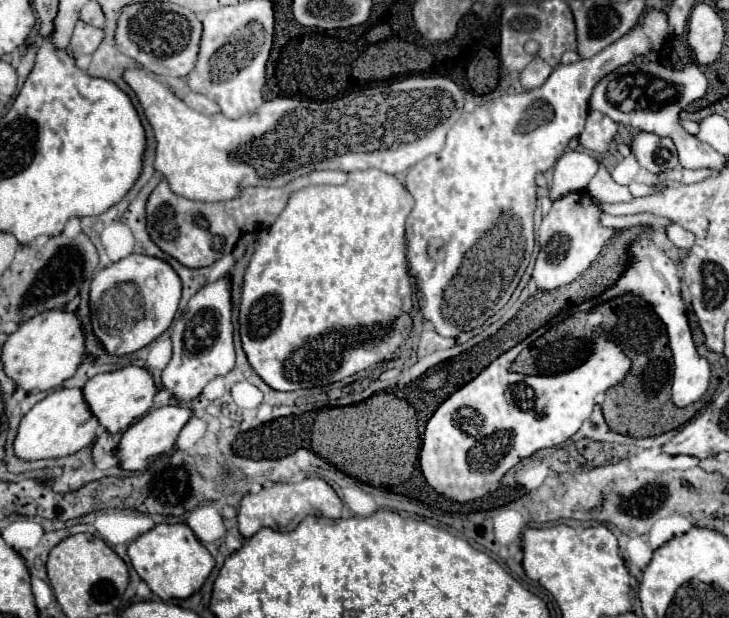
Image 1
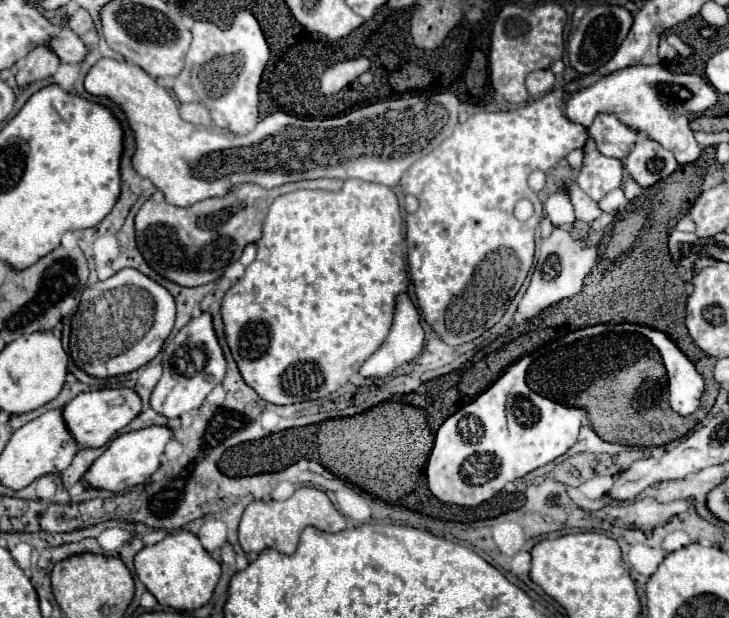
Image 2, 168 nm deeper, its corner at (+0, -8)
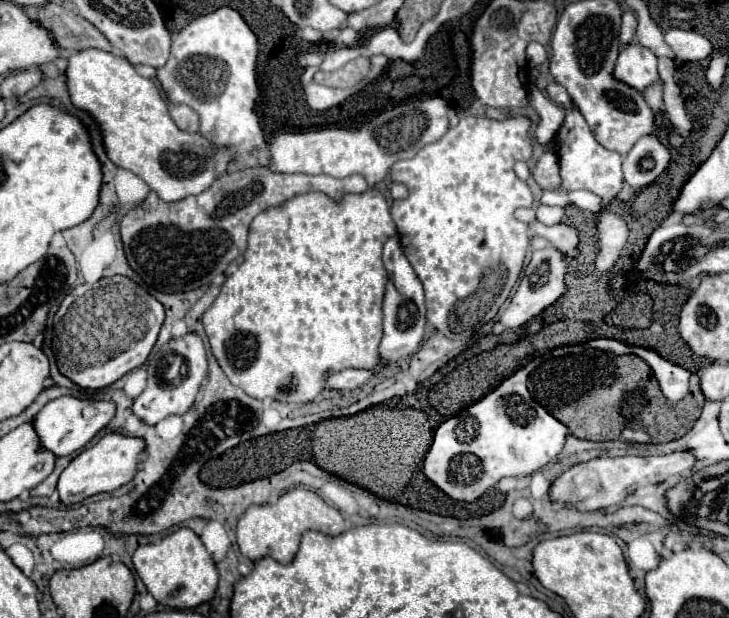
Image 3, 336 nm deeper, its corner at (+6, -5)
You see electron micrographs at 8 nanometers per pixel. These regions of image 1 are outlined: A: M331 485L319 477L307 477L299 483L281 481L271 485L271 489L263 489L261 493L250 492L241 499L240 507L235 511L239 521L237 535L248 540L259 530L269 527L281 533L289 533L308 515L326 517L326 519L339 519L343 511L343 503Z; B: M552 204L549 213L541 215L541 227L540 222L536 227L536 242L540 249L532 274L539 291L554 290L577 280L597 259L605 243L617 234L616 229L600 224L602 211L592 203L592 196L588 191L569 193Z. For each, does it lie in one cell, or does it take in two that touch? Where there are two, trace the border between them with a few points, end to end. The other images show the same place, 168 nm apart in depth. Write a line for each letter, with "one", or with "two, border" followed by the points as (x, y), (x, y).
A: one
B: one

